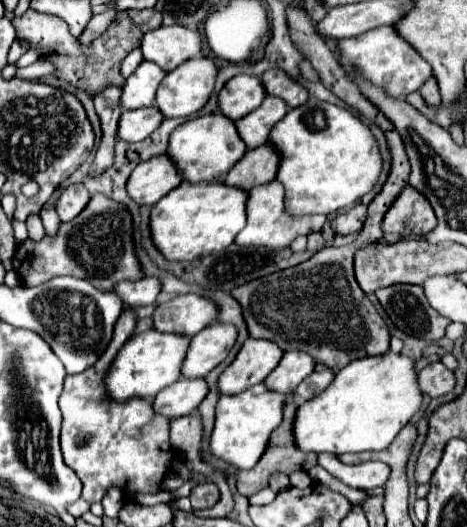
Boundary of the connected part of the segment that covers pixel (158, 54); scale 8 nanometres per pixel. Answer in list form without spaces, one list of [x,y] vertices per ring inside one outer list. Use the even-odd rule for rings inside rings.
[[[157,27],[147,31],[141,43],[143,57],[157,63],[163,71],[173,71],[187,59],[201,53],[201,33],[187,27]]]

